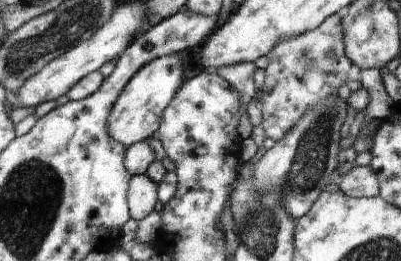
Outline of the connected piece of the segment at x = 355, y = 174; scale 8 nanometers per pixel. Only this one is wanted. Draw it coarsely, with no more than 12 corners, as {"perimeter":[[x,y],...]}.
{"perimeter":[[354,165],[340,183],[355,198],[378,197],[380,182],[368,165]]}

